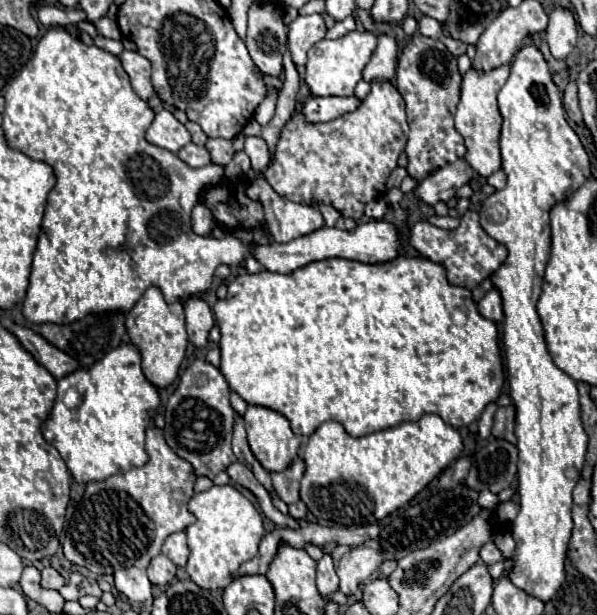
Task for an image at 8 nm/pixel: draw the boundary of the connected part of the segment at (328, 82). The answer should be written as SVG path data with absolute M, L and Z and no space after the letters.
M353 30L337 40L323 38L309 50L307 74L305 82L313 96L351 96L357 82L361 80L361 72L369 62L373 50L377 46L377 34L369 30Z

